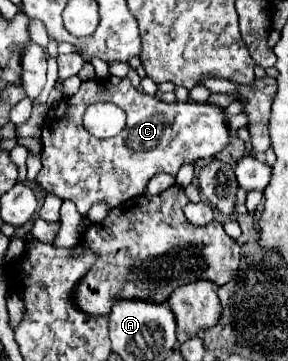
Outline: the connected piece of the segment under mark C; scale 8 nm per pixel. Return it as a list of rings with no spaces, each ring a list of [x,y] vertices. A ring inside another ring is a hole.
[[[122,78],[118,86],[106,80],[86,80],[82,82],[80,90],[72,96],[64,96],[56,108],[46,114],[42,126],[42,170],[36,176],[36,182],[42,186],[46,194],[52,194],[60,200],[72,200],[82,216],[88,214],[90,206],[96,200],[108,202],[112,208],[124,204],[126,200],[140,196],[154,174],[166,172],[176,176],[178,168],[184,162],[196,162],[200,158],[214,158],[214,154],[222,152],[228,146],[228,128],[224,124],[224,110],[212,104],[198,104],[198,102],[172,102],[166,104],[156,96],[148,96],[136,90],[128,78]],[[92,102],[112,102],[126,112],[126,132],[118,134],[110,140],[98,140],[90,136],[82,126],[82,114]]]

